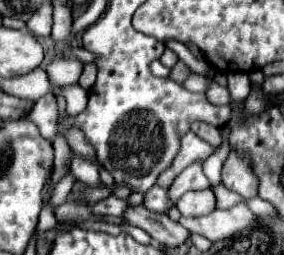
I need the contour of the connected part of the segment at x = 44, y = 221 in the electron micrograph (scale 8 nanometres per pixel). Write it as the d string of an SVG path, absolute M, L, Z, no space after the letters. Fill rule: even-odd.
M43 204L41 214L39 214L37 230L39 230L39 232L45 232L45 230L51 230L55 224L57 224L57 218L53 216L53 208L51 208L49 204Z

